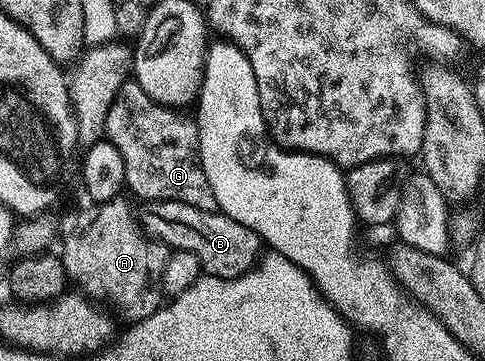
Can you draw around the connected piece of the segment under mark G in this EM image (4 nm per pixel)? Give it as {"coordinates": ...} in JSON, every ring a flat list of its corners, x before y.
{"coordinates":[[129,79,117,91,107,116,106,140,121,151,125,162,125,186,148,201,180,201,201,211,219,208,217,195,205,179,199,158,199,132,194,120,186,112,157,103]]}

